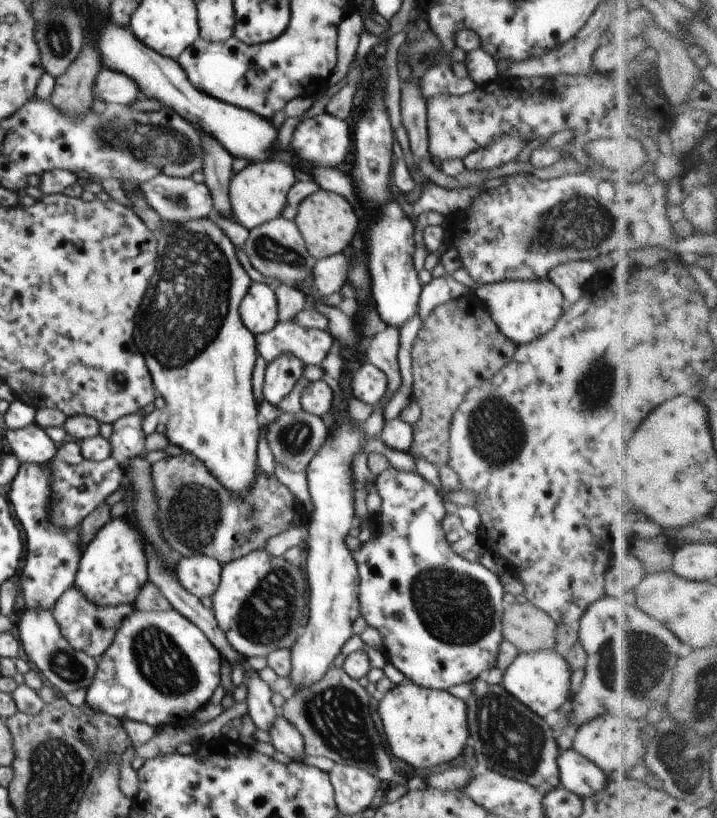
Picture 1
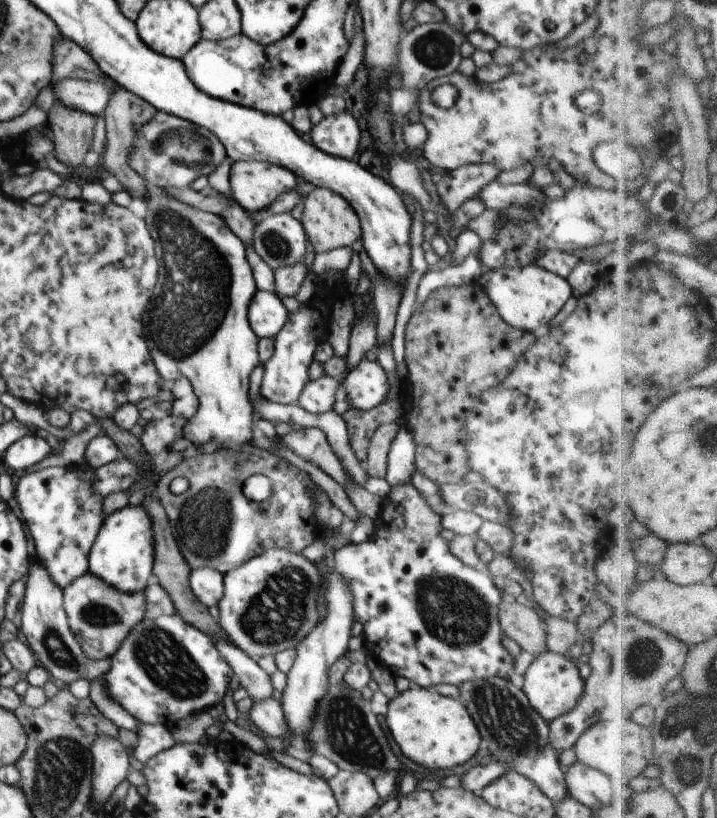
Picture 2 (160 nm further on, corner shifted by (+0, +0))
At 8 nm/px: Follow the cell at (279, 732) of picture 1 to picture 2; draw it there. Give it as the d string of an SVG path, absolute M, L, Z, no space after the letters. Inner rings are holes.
M272 695L261 701L253 701L248 713L248 721L254 723L261 732L265 732L272 738L290 740L289 728L287 727L281 702Z

